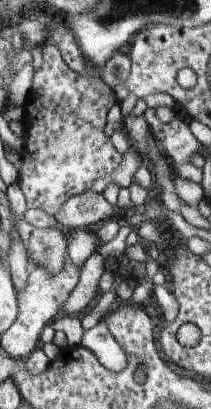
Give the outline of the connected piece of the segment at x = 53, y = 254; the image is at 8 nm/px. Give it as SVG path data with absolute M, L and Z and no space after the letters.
M61 226L48 229L34 228L28 244L30 263L47 268L57 274L68 258L68 235Z

